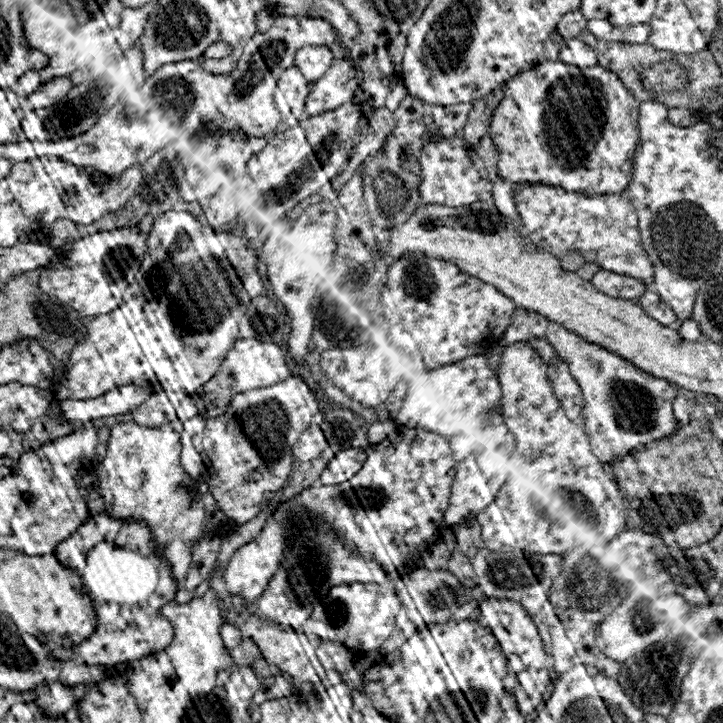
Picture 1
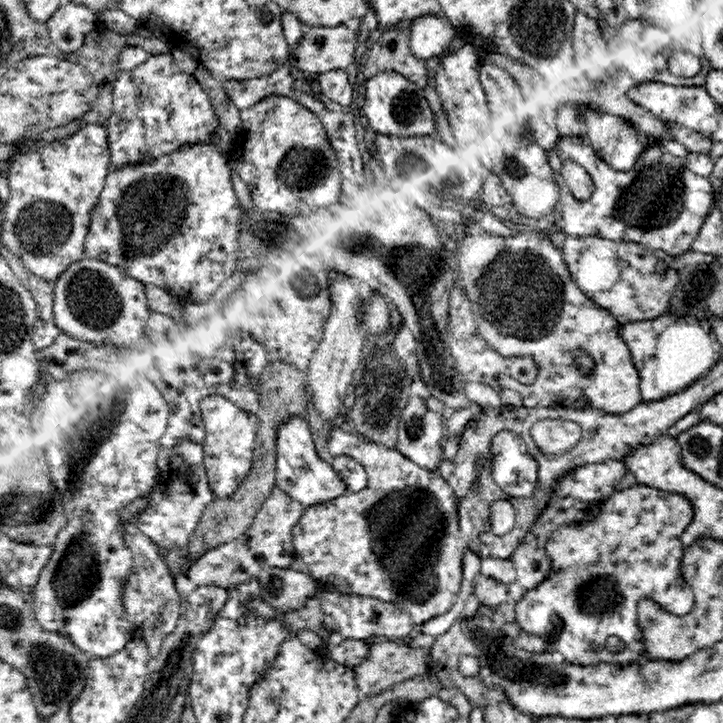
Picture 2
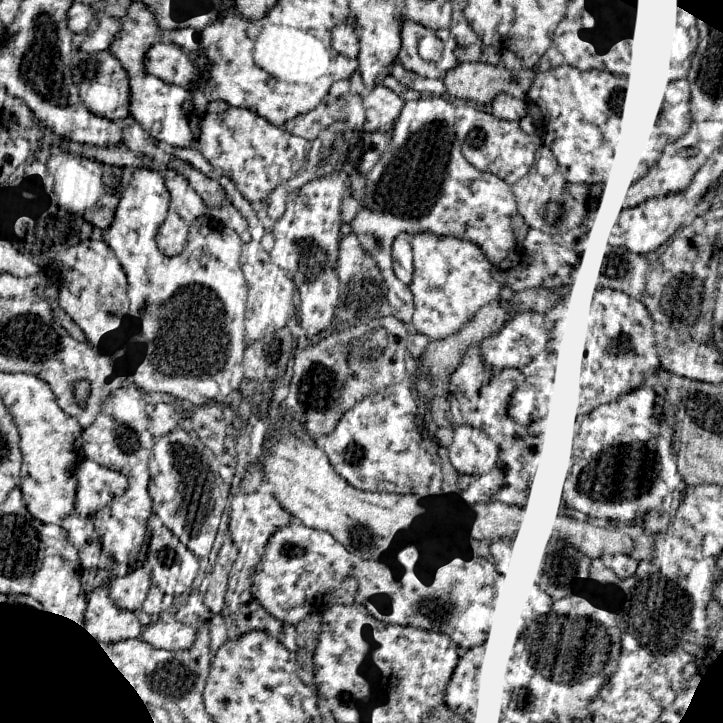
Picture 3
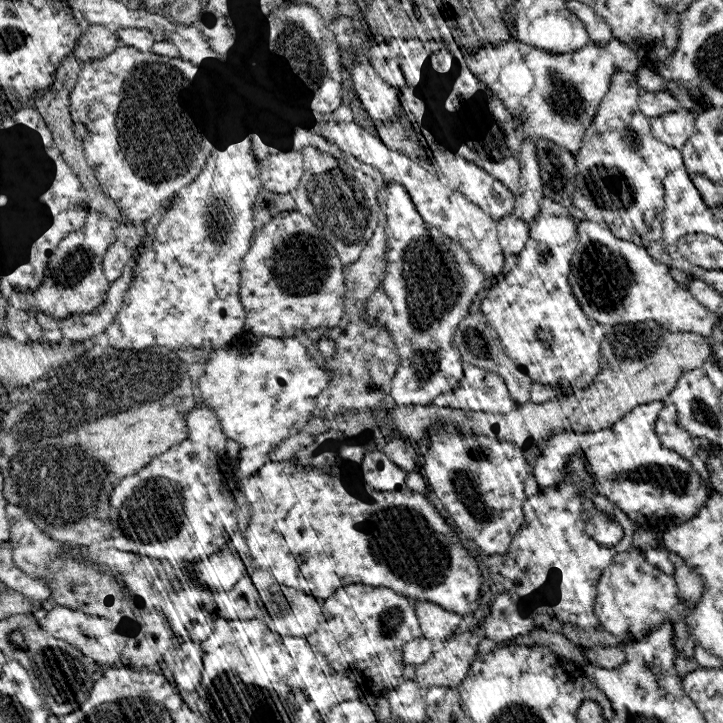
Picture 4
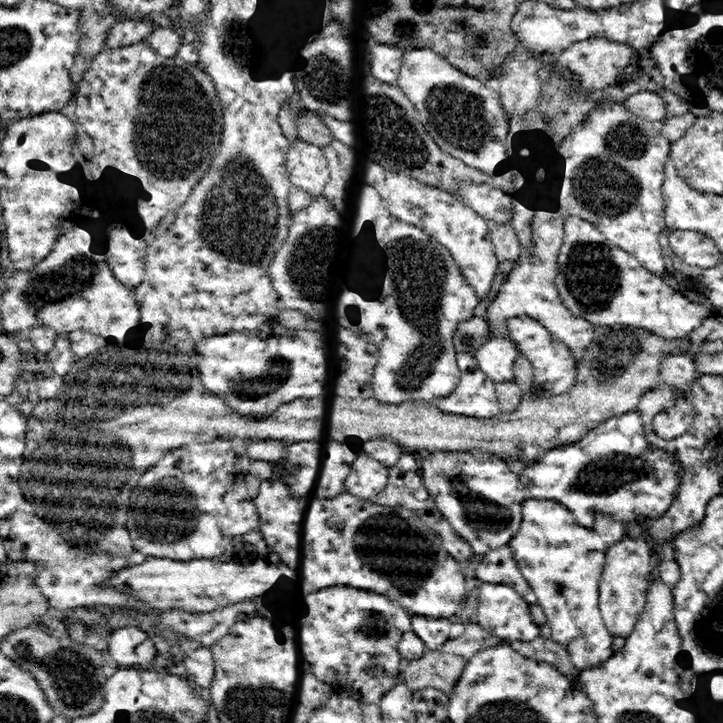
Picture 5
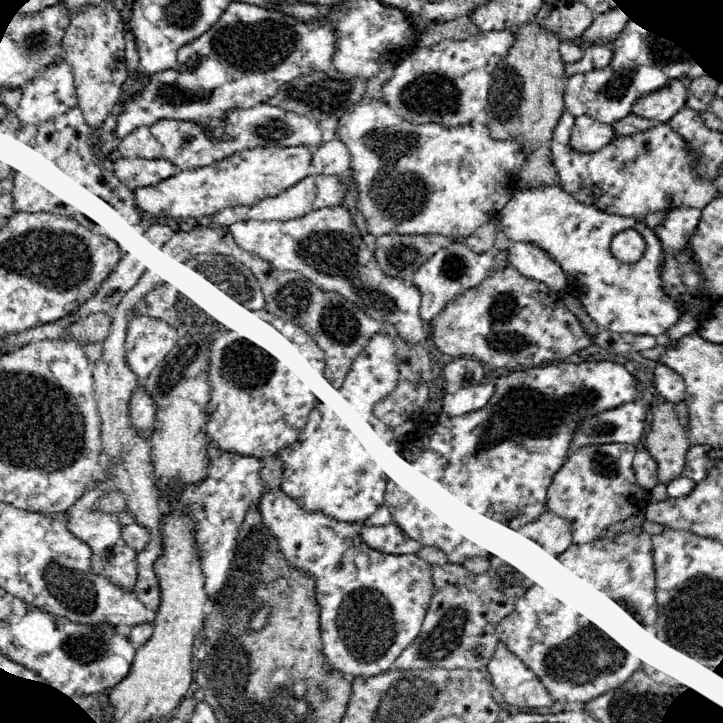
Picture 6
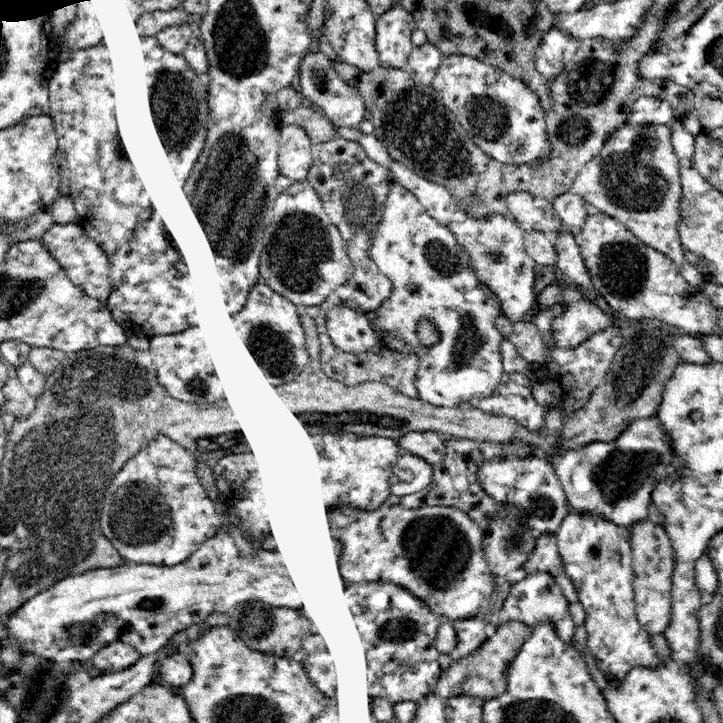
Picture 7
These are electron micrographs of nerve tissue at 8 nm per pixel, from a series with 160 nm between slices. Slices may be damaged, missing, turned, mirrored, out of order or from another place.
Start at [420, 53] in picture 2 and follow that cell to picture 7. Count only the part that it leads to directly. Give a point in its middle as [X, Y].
[424, 60]

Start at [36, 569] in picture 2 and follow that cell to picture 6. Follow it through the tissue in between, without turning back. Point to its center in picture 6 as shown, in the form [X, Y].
[383, 711]

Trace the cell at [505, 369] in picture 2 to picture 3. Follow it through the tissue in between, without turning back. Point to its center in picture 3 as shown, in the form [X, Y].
[272, 297]

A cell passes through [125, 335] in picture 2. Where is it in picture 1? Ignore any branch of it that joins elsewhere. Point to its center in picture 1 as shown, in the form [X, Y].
[624, 286]

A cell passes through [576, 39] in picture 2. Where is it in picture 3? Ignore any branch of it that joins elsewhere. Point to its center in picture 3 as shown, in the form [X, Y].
[0, 455]

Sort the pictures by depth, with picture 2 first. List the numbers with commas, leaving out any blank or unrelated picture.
2, 3, 1, 6, 4, 5, 7

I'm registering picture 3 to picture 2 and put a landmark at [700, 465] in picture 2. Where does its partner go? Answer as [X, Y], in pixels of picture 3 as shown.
[127, 88]

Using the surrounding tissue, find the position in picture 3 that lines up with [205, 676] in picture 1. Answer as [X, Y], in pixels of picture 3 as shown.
[406, 11]

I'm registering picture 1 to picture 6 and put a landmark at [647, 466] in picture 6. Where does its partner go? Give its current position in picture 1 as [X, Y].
[308, 650]

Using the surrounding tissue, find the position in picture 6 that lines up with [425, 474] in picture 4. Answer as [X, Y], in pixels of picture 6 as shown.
[496, 363]

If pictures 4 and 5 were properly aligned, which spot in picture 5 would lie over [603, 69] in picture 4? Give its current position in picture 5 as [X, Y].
[593, 68]

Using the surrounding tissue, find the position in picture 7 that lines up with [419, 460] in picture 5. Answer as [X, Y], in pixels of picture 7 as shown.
[464, 451]

